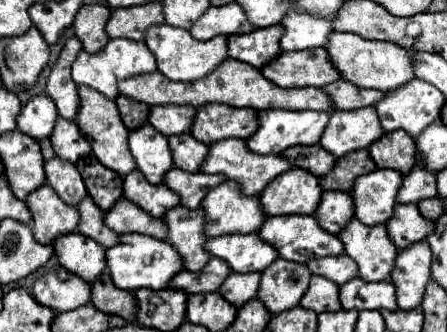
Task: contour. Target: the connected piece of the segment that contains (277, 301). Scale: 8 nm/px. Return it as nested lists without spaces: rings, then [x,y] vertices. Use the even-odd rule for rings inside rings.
[[[276,258],[264,272],[260,272],[260,288],[258,288],[256,298],[272,314],[280,314],[282,310],[290,310],[290,308],[294,308],[294,306],[300,304],[300,298],[308,290],[310,278],[312,278],[312,274],[310,274],[310,270],[308,270],[306,264],[298,264],[298,262],[288,262],[288,260]]]

